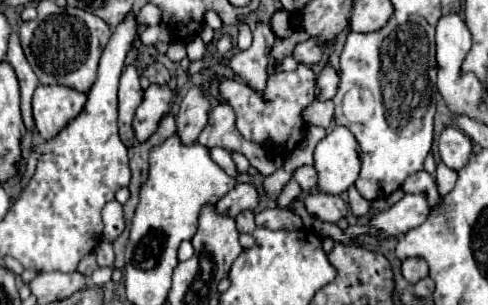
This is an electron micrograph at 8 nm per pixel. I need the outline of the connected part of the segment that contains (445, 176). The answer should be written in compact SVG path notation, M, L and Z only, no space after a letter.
M443 162L437 164L437 170L435 170L435 178L437 178L437 186L439 186L439 194L447 194L453 190L455 186L455 180L457 180L457 172L451 170L449 166L445 166Z

